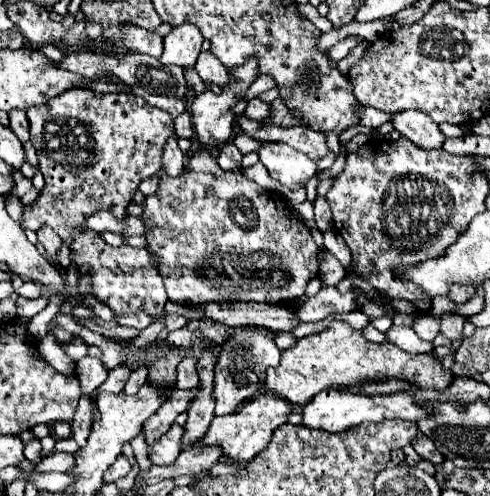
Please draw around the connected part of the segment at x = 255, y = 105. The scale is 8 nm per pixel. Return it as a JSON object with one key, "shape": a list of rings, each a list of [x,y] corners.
{"shape":[[[255,97],[255,99],[249,101],[249,105],[247,105],[247,109],[241,113],[241,117],[253,119],[253,121],[263,121],[263,117],[267,117],[267,113],[269,113],[269,105],[263,103],[263,101],[259,101],[259,99]]]}

